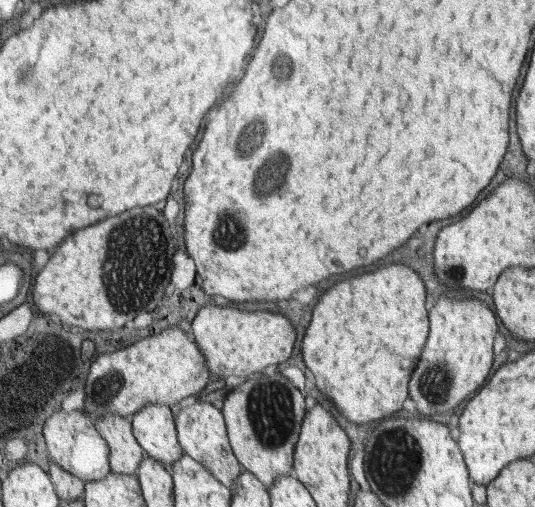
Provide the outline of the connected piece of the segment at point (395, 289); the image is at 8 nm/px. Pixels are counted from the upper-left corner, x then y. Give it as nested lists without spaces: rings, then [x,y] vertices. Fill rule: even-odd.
[[[384,264],[372,272],[350,276],[338,286],[328,288],[318,300],[302,341],[304,363],[316,376],[316,386],[320,392],[336,402],[334,406],[350,422],[368,428],[374,418],[382,418],[378,420],[379,424],[386,416],[389,418],[393,416],[392,412],[402,408],[402,402],[408,396],[412,372],[417,368],[422,346],[428,336],[426,298],[426,286],[414,268],[408,268],[406,264]]]

